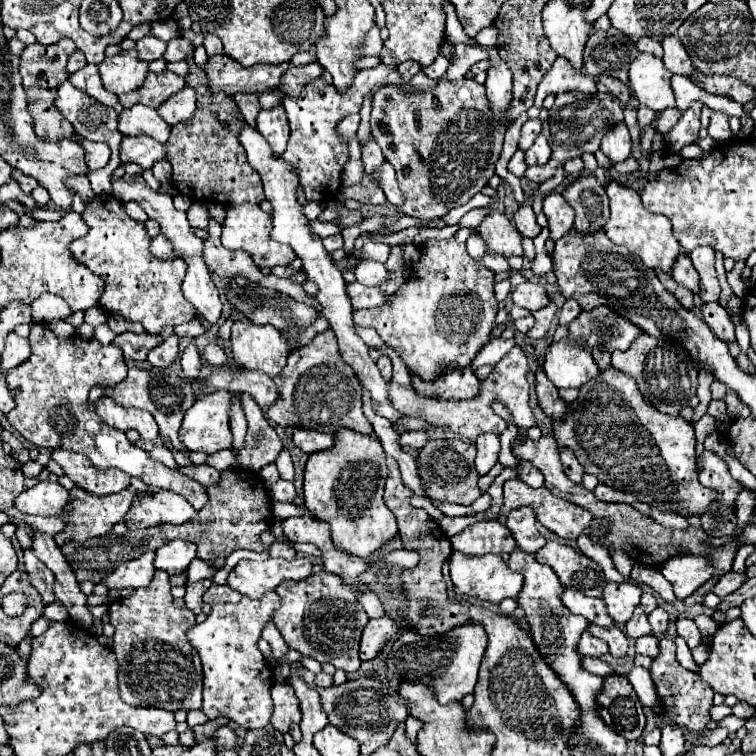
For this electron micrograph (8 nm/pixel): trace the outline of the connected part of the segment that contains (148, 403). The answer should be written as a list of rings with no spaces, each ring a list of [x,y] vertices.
[[[129,369],[129,375],[127,375],[125,381],[121,381],[115,387],[105,387],[105,389],[119,405],[123,405],[127,409],[133,407],[133,409],[149,411],[155,417],[157,425],[159,425],[161,439],[167,439],[175,451],[181,451],[183,455],[189,453],[189,451],[183,451],[183,443],[179,441],[179,427],[181,427],[183,415],[195,403],[195,393],[193,393],[189,383],[185,383],[185,381],[181,381],[177,377],[177,373],[173,373],[173,371],[159,371],[159,369],[153,369],[153,371]]]

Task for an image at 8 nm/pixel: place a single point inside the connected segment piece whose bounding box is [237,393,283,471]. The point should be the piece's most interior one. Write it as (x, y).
(261, 447)

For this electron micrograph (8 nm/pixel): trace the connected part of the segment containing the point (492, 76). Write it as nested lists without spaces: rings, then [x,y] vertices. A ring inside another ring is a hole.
[[[485,47],[489,53],[489,69],[487,69],[487,99],[491,101],[491,109],[497,119],[503,119],[501,109],[509,107],[511,101],[511,71],[507,63],[499,57],[497,47]]]

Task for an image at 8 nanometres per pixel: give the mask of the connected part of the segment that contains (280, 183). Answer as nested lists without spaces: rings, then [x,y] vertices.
[[[245,125],[241,135],[239,135],[239,141],[247,151],[247,159],[249,159],[251,167],[261,175],[265,197],[273,205],[271,237],[275,241],[279,241],[279,243],[289,243],[293,247],[297,257],[303,261],[303,273],[307,275],[309,281],[313,281],[319,287],[317,295],[313,295],[313,299],[321,307],[319,315],[325,317],[329,321],[329,327],[335,331],[337,341],[339,341],[339,353],[341,353],[343,361],[355,371],[361,387],[369,391],[373,407],[375,407],[375,413],[381,415],[381,417],[391,419],[393,423],[399,423],[403,419],[403,415],[399,415],[399,411],[395,411],[395,407],[391,407],[391,401],[389,401],[389,395],[387,395],[389,381],[381,377],[375,361],[369,357],[369,347],[363,343],[363,339],[355,331],[355,325],[353,325],[353,319],[351,319],[353,307],[351,307],[349,295],[345,291],[345,281],[341,277],[341,271],[337,269],[337,265],[333,265],[333,259],[325,251],[325,247],[321,245],[321,239],[315,233],[309,231],[309,219],[303,215],[301,205],[297,203],[297,195],[295,195],[297,193],[297,183],[299,183],[297,181],[297,173],[281,157],[273,157],[271,155],[271,147],[267,145],[267,141],[263,139],[263,135],[257,129]]]

